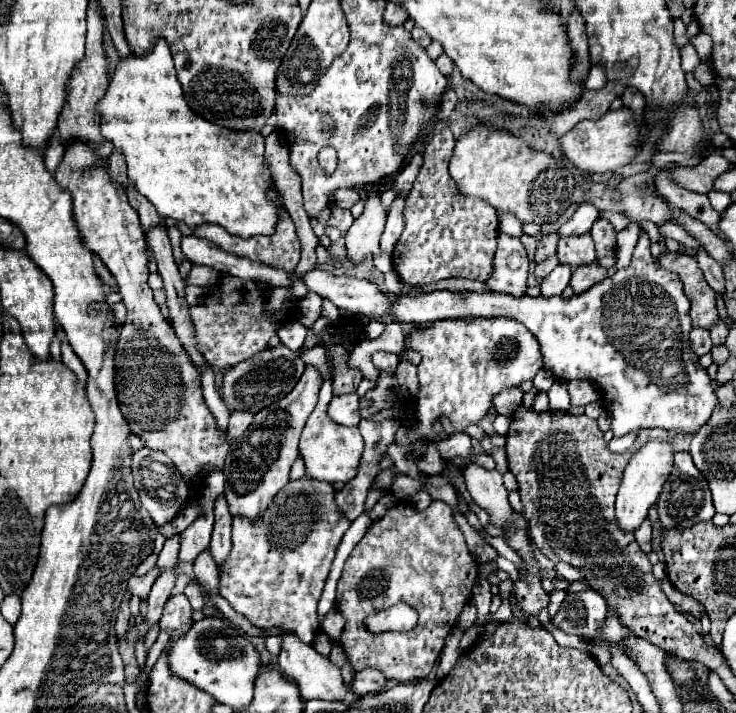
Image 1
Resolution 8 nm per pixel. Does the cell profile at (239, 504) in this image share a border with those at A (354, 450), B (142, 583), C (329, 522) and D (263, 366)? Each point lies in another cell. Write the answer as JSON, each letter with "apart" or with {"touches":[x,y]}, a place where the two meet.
{"A":{"touches":[315,405]},"B":"apart","C":{"touches":[265,511]},"D":{"touches":[285,395]}}

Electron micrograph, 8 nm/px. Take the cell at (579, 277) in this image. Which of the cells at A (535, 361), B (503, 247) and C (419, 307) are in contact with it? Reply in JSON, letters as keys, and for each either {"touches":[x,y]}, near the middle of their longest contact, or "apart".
{"A":"apart","B":"apart","C":{"touches":[591,287]}}

